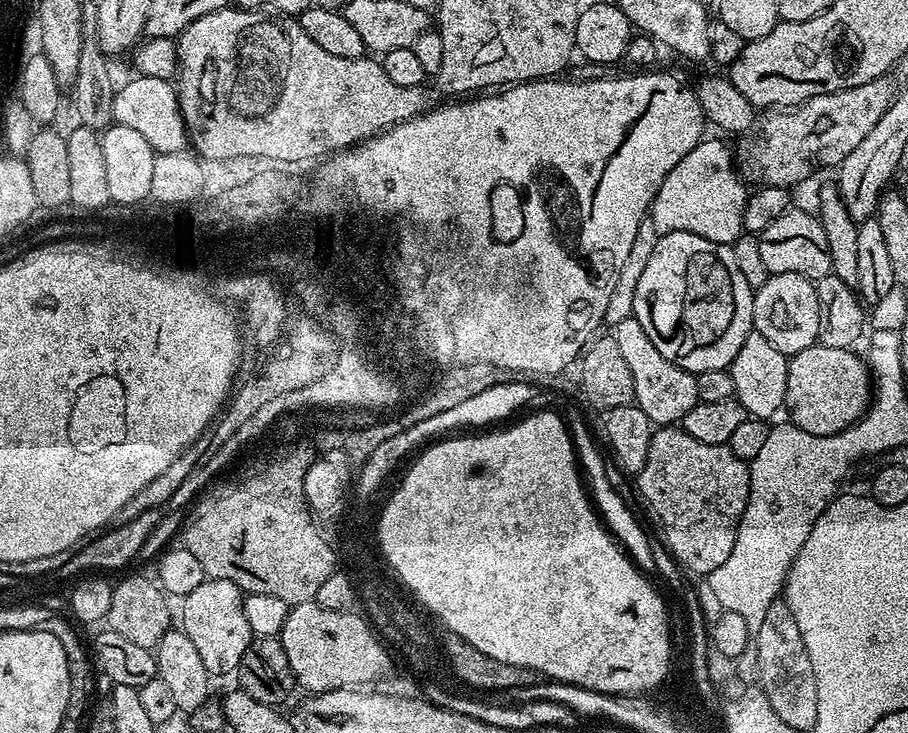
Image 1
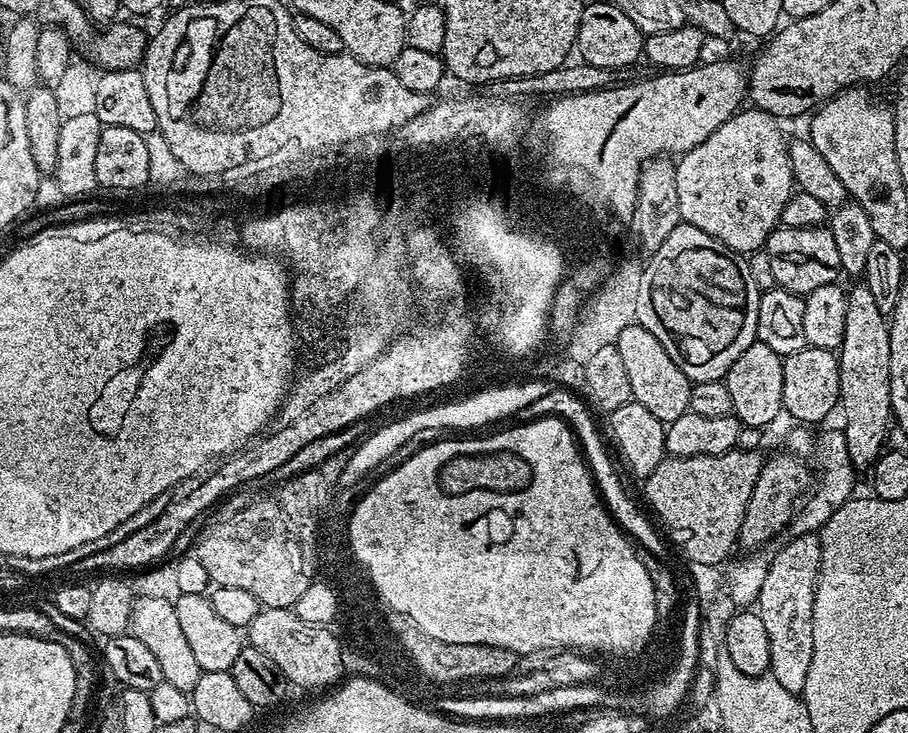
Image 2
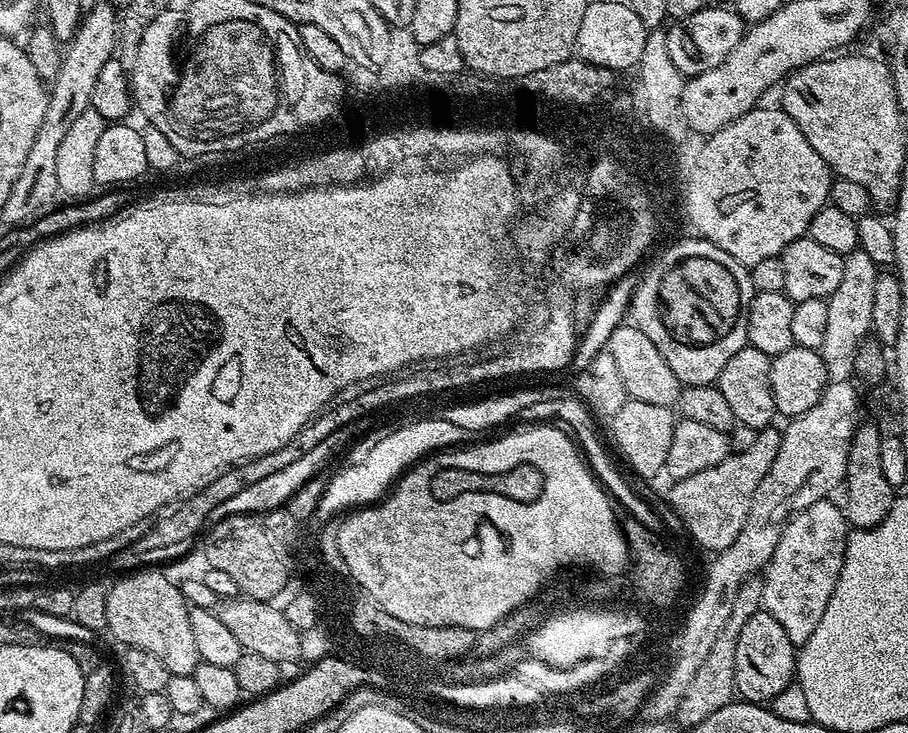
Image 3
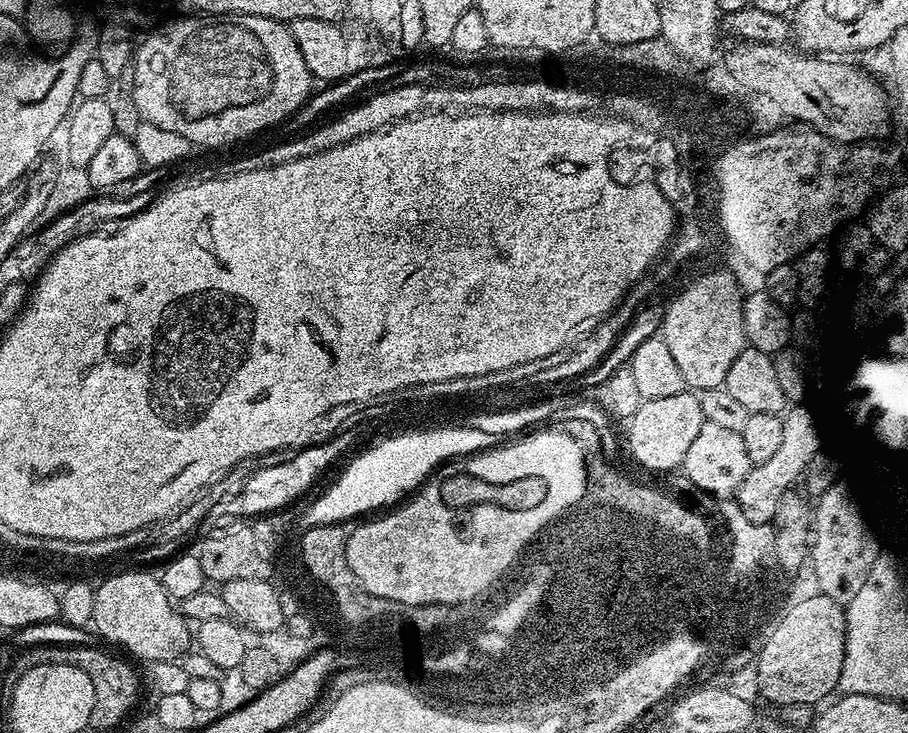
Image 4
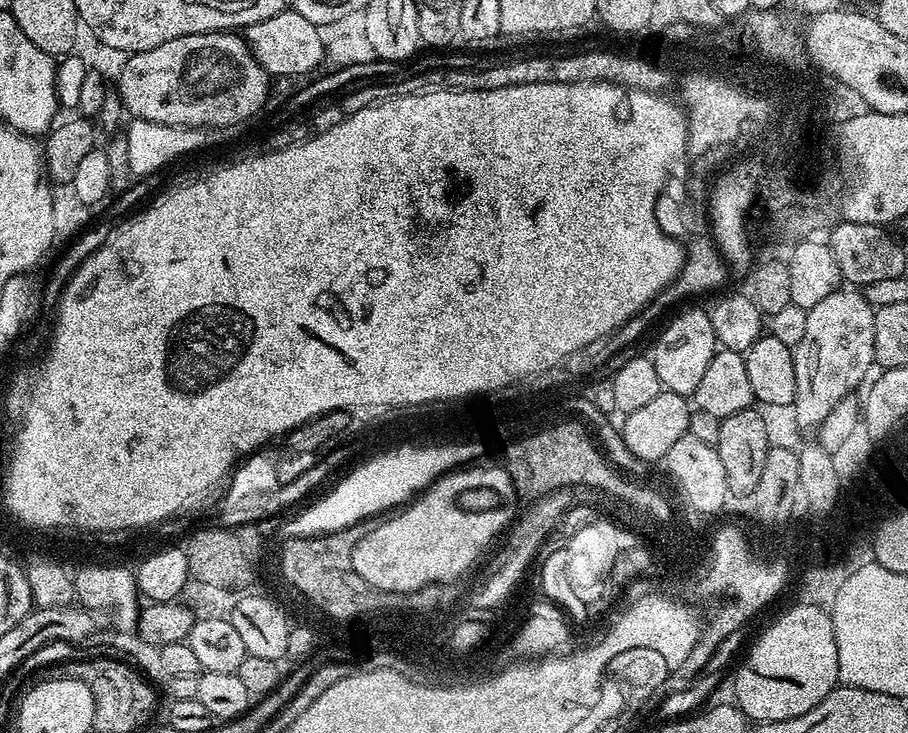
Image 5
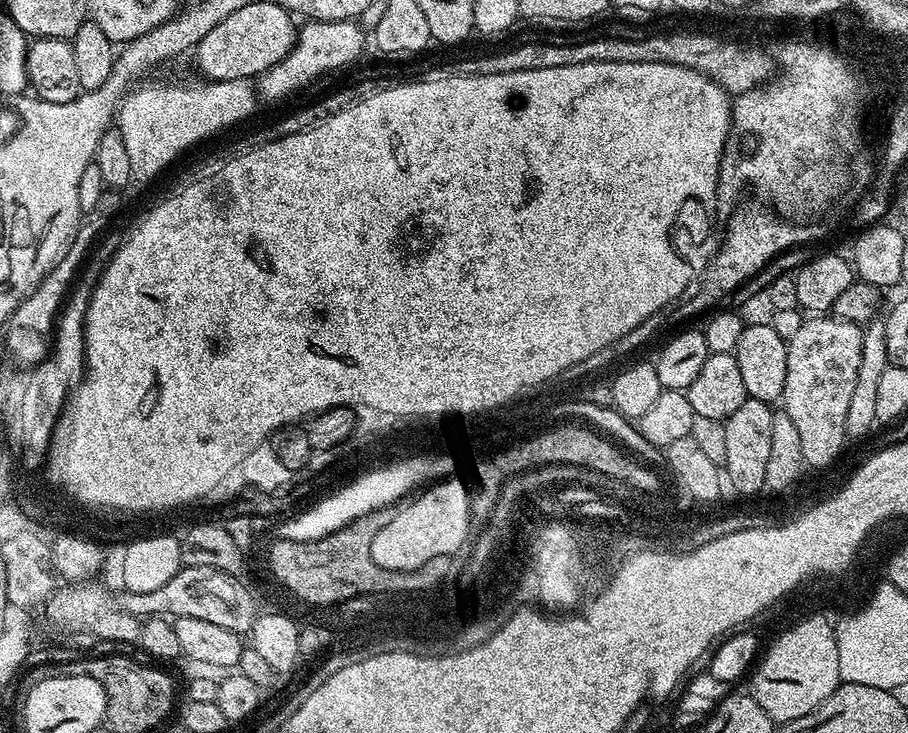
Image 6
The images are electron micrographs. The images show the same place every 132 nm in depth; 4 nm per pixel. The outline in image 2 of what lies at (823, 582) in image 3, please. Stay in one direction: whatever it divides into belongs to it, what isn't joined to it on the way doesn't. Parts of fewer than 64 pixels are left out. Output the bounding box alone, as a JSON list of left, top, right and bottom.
[756,533,821,695]

